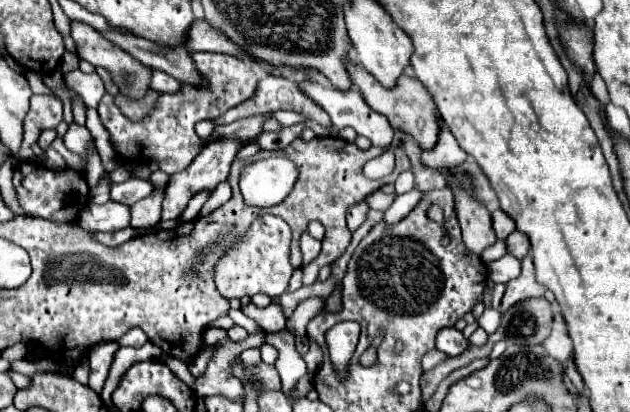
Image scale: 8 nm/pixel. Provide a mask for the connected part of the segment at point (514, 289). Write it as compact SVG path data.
M527 256L523 260L523 270L521 270L521 276L511 280L507 284L507 290L505 290L505 296L501 300L501 314L507 312L509 308L513 308L515 304L523 302L523 300L529 300L529 298L541 298L543 296L543 286L537 284L535 280L535 268L533 268L533 260L531 256Z

